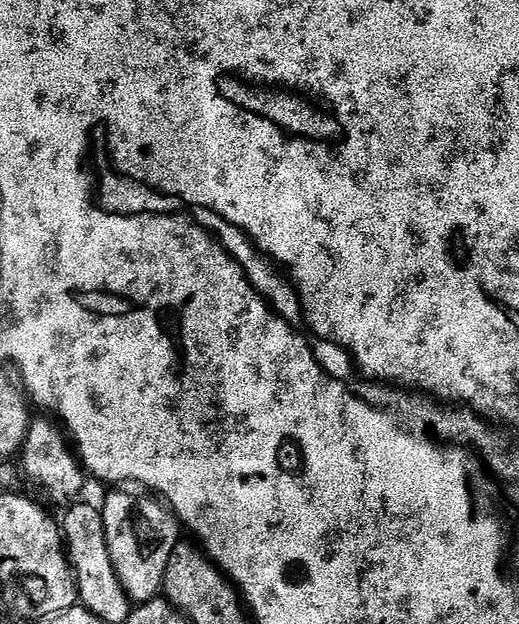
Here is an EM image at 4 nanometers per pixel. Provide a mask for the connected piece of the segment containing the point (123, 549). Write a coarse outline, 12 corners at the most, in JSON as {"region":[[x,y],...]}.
{"region":[[152,496],[102,506],[112,568],[132,604],[163,591],[182,535]]}

